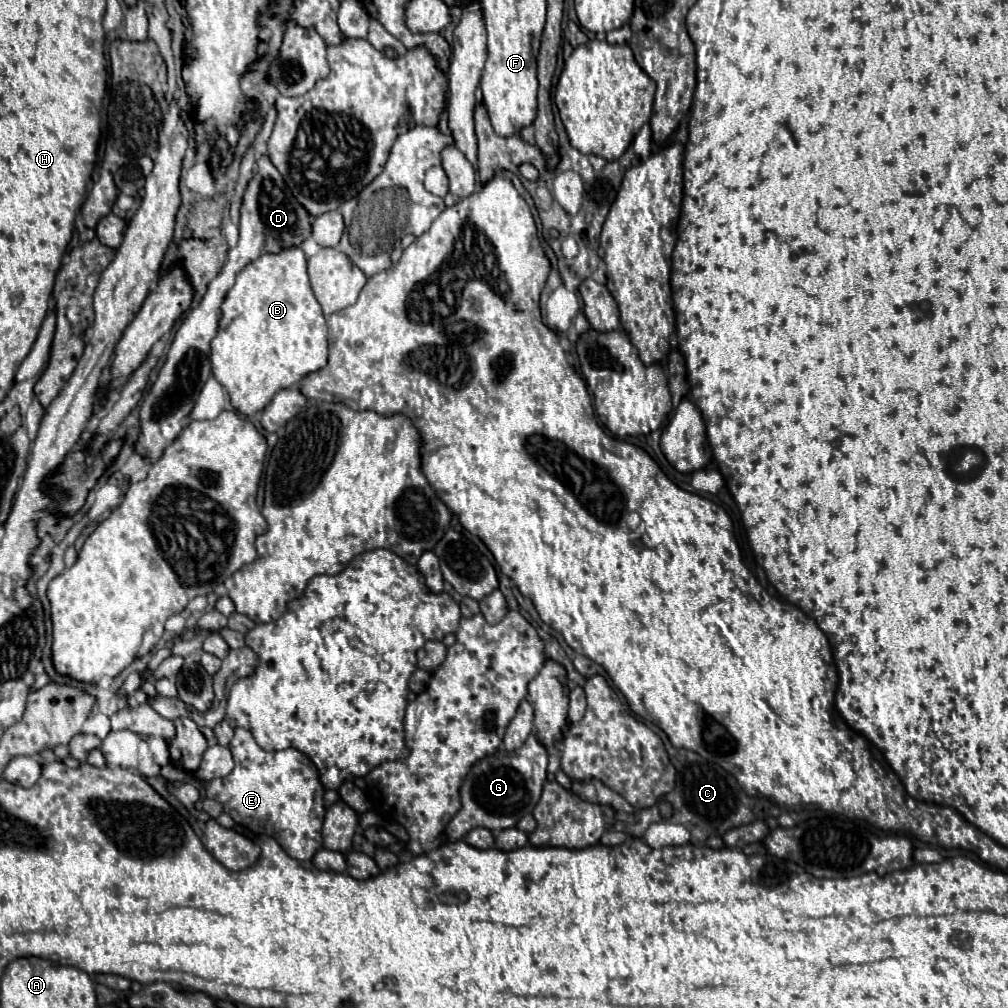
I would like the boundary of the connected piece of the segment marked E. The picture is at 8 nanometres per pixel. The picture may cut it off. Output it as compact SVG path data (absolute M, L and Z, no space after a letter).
M235 729L229 743L235 759L235 769L221 779L213 779L205 785L205 795L223 803L225 813L251 831L257 833L257 822L265 821L267 833L275 837L281 847L295 859L311 859L315 851L323 849L321 827L323 827L323 795L325 789L319 781L319 771L311 759L299 749L263 751L251 731Z

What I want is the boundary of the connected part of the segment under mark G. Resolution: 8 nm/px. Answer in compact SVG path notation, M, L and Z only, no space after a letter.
M531 731L519 749L511 753L497 751L495 755L475 763L461 785L461 809L445 827L447 841L459 841L475 827L503 831L507 827L515 827L523 815L529 815L535 809L539 791L547 779L547 755L547 747L537 739L537 733Z

